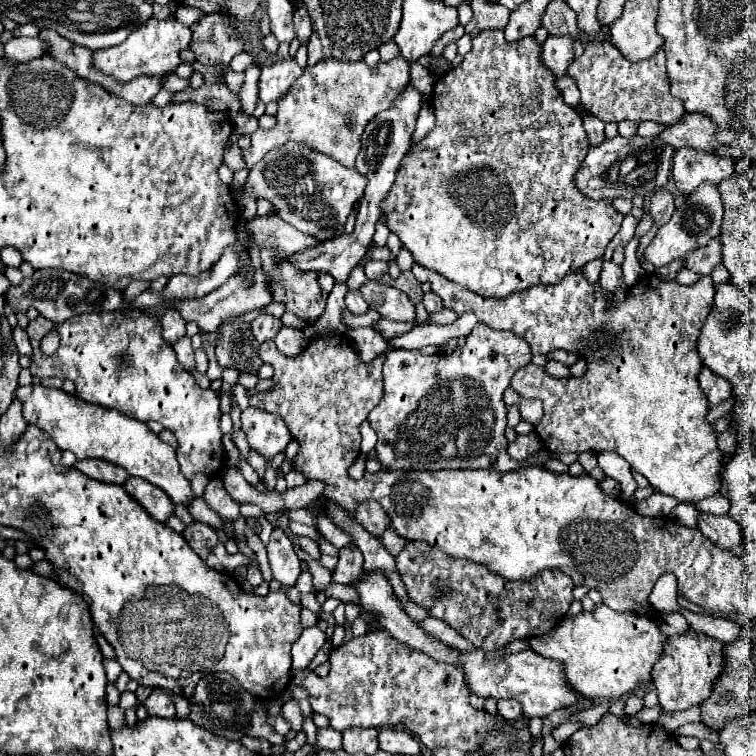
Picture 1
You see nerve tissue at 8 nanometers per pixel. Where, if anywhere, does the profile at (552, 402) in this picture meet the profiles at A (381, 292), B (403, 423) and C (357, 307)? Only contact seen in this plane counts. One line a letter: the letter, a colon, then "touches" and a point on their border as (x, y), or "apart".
A: apart
B: touches (509, 331)
C: apart

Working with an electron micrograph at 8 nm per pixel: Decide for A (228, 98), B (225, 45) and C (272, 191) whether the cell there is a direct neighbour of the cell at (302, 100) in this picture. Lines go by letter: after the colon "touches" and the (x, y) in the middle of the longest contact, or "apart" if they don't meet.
A: apart
B: apart
C: touches (307, 147)

